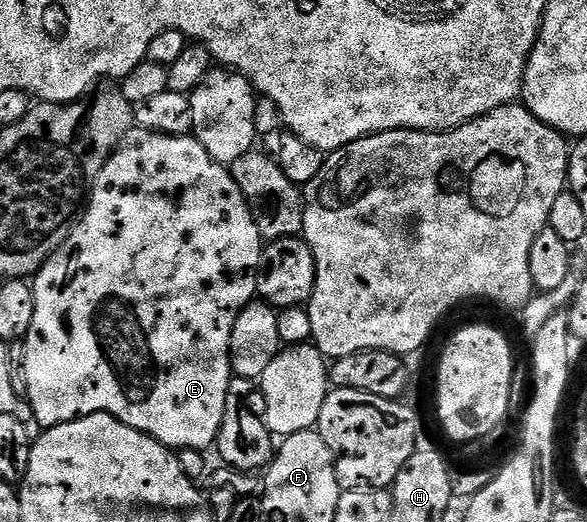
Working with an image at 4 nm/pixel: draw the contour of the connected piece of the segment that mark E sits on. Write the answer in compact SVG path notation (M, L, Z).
M134 126L106 161L99 177L93 183L87 206L79 222L70 230L63 245L42 265L32 280L35 297L35 317L31 317L31 329L25 334L25 386L24 398L33 411L33 419L45 429L58 427L81 418L82 415L110 415L123 425L131 425L144 435L150 435L164 447L182 451L212 448L223 425L225 406L229 396L229 384L235 376L229 360L231 333L239 313L257 295L257 266L261 264L263 240L253 220L251 209L235 185L233 175L224 163L217 163L203 149L192 134L153 135Z

